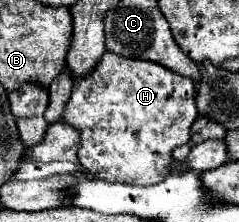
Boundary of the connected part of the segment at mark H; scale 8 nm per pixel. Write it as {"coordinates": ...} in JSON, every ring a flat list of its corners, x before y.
{"coordinates":[[105,50,103,58,97,62,91,74,75,78,75,86,65,106,63,120,81,132,77,156,85,170,107,182,131,182,149,186,169,176,173,150,191,140,191,124,197,118,195,94,197,88,191,78,179,76,155,62,123,58,121,54,111,54,109,50]]}

